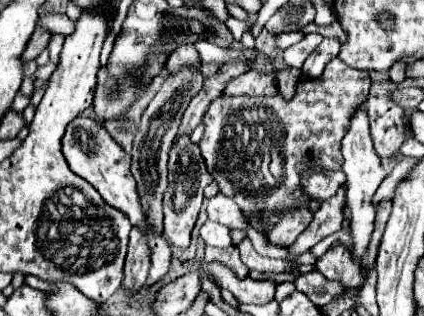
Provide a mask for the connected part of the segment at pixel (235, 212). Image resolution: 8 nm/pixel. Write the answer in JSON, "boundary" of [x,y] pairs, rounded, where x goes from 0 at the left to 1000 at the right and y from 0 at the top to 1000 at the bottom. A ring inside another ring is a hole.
{"boundary":[[[514,611],[509,623],[500,623],[491,636],[491,693],[542,718],[561,718],[561,706],[571,706],[571,668],[566,655],[552,642],[552,630]]]}

